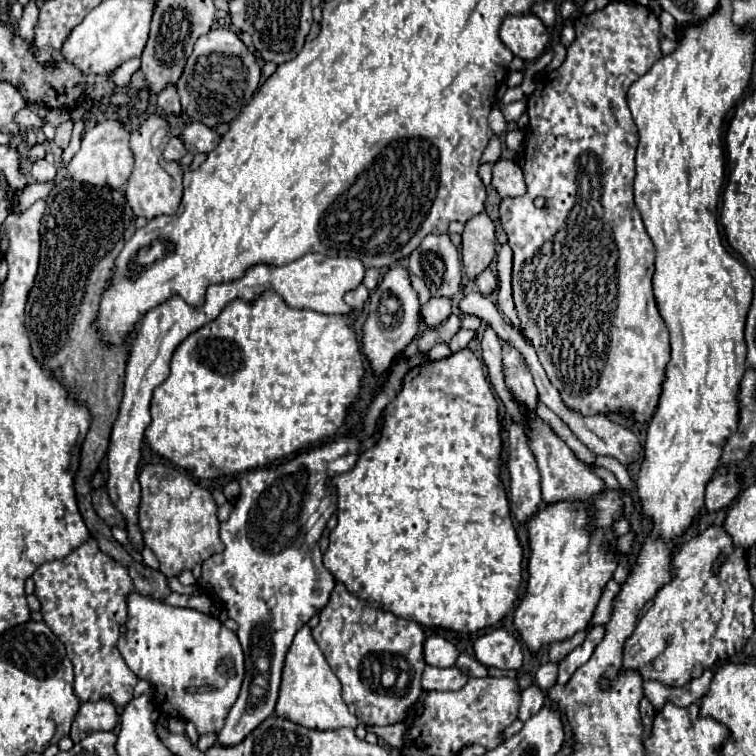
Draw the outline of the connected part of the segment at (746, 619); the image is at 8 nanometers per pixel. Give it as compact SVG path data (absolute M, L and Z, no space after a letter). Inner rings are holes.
M709 527L707 531L703 531L701 535L697 535L695 539L691 539L689 543L685 543L685 545L673 555L673 561L671 561L671 581L665 583L665 585L657 591L657 595L653 597L653 607L637 621L637 627L635 627L633 635L631 635L629 641L625 643L625 649L623 649L623 671L637 671L637 673L643 677L643 681L659 681L659 683L669 685L669 687L681 687L681 685L689 683L693 677L699 677L707 667L711 667L711 665L715 665L715 663L719 663L719 661L723 661L723 659L727 661L727 659L735 657L735 655L743 649L743 645L745 645L745 641L749 639L749 635L755 631L755 625L753 625L753 611L751 611L753 593L755 593L755 589L753 589L751 581L749 581L749 573L747 573L747 555L745 555L745 551L733 547L731 537L723 531L723 527ZM719 553L725 553L725 555L727 555L727 561L721 565L721 573L719 573L719 575L713 575L711 567L713 567L715 559L719 557Z

